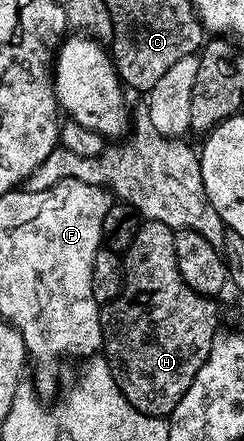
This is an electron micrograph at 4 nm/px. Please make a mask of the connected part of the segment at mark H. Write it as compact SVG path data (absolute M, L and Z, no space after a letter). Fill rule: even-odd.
M144 220L143 223L141 223L138 234L134 238L134 242L122 256L122 263L124 265L124 285L120 291L120 297L110 304L103 305L100 310L100 328L104 332L102 355L104 359L107 360L110 370L114 374L117 386L122 390L122 394L125 398L127 398L139 412L145 412L148 416L159 416L161 418L171 417L174 406L178 406L182 394L186 394L186 390L190 390L190 386L194 382L198 370L202 370L202 366L210 354L212 343L216 341L218 335L218 329L216 329L216 327L220 324L220 312L216 309L217 301L203 296L202 294L198 294L194 290L190 290L190 286L186 286L182 274L178 274L178 258L174 254L175 237L176 232L170 226L166 226L157 220Z

